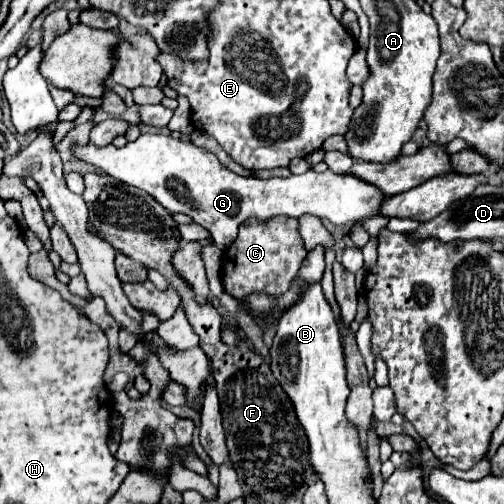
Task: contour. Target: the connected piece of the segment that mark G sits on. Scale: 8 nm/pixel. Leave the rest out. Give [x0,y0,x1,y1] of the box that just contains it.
[75,134,385,250]

